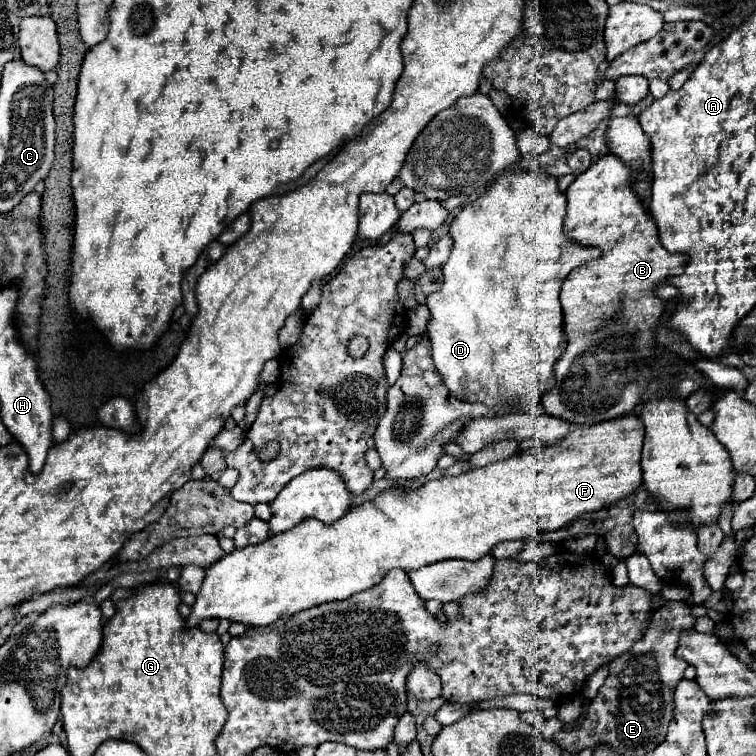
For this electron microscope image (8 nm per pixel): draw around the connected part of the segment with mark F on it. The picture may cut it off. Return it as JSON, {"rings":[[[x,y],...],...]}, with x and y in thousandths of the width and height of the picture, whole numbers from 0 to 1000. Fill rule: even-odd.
{"rings":[[[824,549],[819,554],[808,554],[782,562],[782,565],[758,565],[742,583],[731,586],[731,589],[721,589],[721,591],[710,591],[710,594],[697,594],[689,599],[676,602],[673,607],[665,607],[660,612],[649,612],[639,620],[626,620],[602,631],[586,631],[578,636],[567,636],[565,642],[560,642],[557,647],[541,649],[541,647],[509,647],[507,652],[501,652],[493,663],[480,665],[475,671],[462,673],[448,689],[443,689],[443,694],[427,694],[425,689],[401,689],[401,694],[390,694],[390,700],[380,702],[380,705],[369,705],[369,708],[358,708],[353,716],[343,718],[343,721],[332,721],[327,726],[311,726],[308,731],[298,734],[295,739],[290,739],[287,745],[282,745],[274,753],[271,769],[261,784],[261,792],[253,803],[253,813],[247,816],[245,827],[253,829],[263,829],[266,821],[271,819],[303,819],[308,824],[321,824],[321,827],[332,827],[332,829],[351,829],[358,827],[361,821],[372,819],[374,813],[390,813],[396,808],[403,808],[409,803],[417,803],[422,798],[435,798],[435,795],[451,795],[451,792],[462,792],[470,784],[485,782],[491,776],[496,776],[499,771],[504,771],[504,766],[522,750],[544,755],[544,753],[554,753],[560,747],[567,745],[578,745],[586,739],[615,739],[615,742],[631,742],[639,734],[649,731],[649,726],[660,718],[660,716],[671,716],[671,713],[702,713],[710,705],[729,705],[742,700],[745,694],[766,687],[769,681],[779,681],[787,679],[792,673],[798,673],[800,668],[808,668],[829,655],[835,655],[848,639],[851,639],[851,623],[848,623],[848,589],[851,589],[851,560],[843,549]]]}

